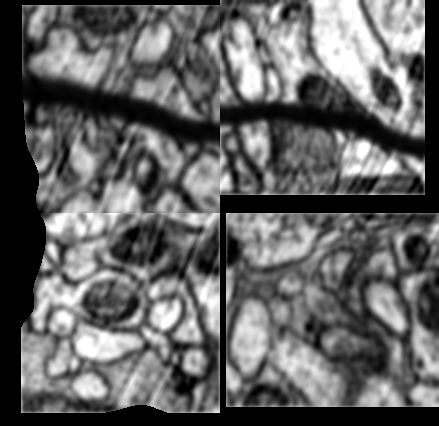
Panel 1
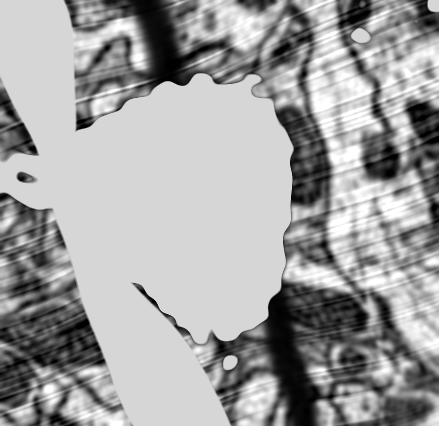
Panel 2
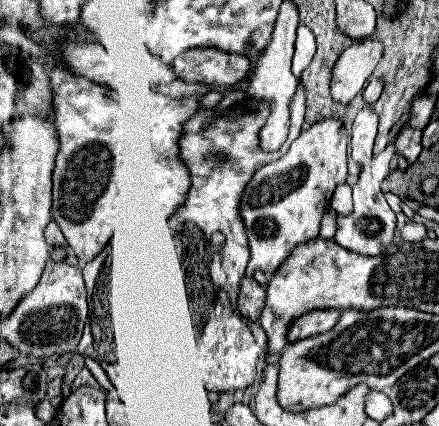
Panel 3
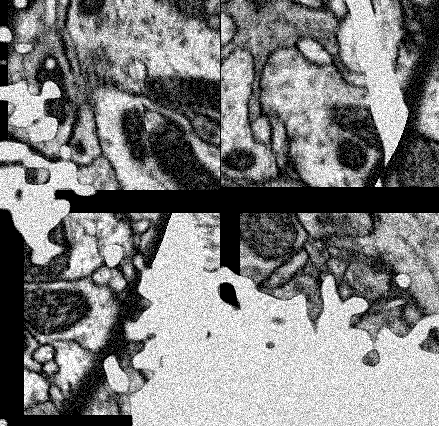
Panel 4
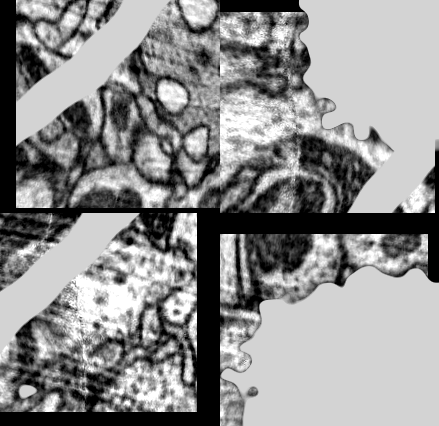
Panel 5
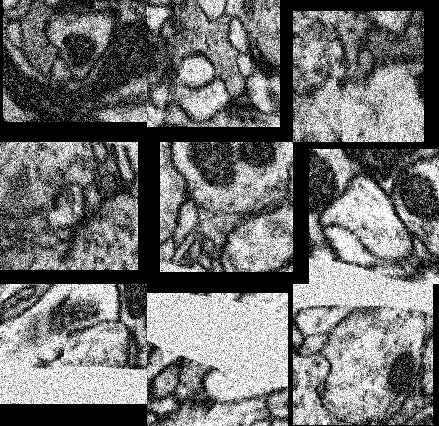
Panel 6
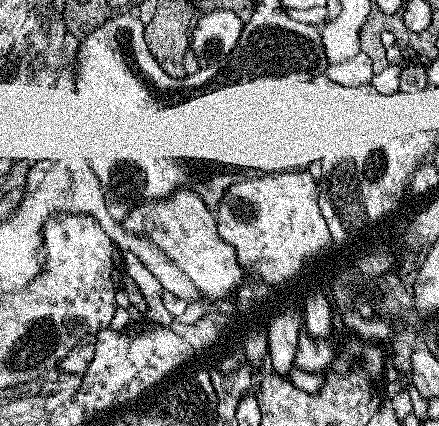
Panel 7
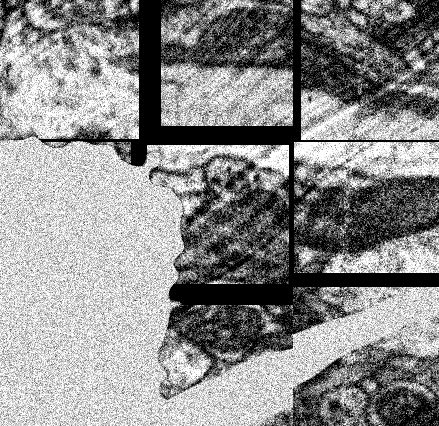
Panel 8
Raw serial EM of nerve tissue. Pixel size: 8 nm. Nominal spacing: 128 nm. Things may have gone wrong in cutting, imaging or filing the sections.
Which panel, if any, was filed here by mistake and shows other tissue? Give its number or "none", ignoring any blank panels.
8

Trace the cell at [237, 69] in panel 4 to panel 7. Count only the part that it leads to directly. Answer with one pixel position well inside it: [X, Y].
[359, 190]

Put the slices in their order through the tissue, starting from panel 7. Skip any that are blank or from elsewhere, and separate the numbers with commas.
7, 6, 5, 4, 3, 2, 1

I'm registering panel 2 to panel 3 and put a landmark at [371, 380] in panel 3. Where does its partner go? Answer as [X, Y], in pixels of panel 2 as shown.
[47, 376]

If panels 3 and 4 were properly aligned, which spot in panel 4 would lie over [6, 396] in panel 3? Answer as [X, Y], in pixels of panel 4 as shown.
[380, 295]

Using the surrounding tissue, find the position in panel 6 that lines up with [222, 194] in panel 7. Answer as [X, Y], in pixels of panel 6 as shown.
[401, 187]

